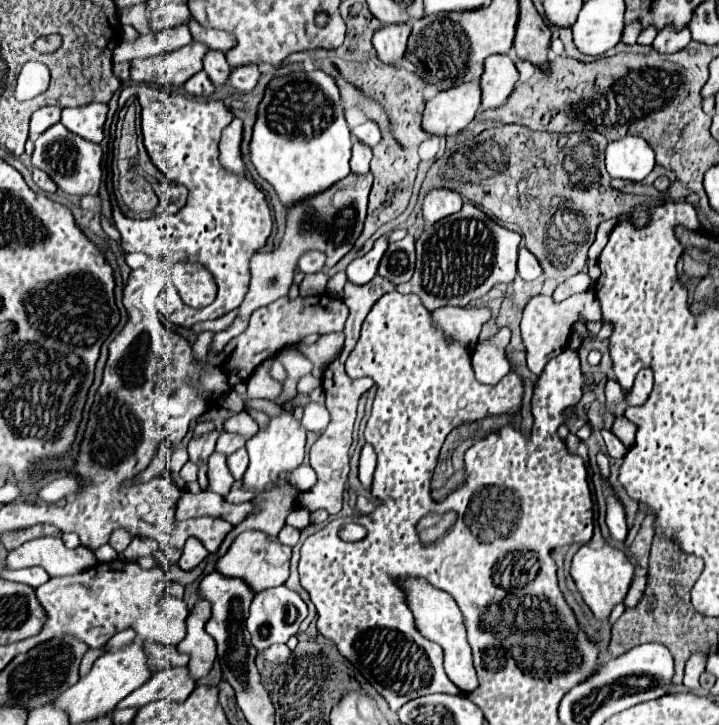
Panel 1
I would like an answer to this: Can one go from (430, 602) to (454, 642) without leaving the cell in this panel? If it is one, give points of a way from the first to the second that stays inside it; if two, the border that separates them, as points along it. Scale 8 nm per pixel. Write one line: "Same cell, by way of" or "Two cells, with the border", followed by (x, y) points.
Same cell, by way of (445, 624)

